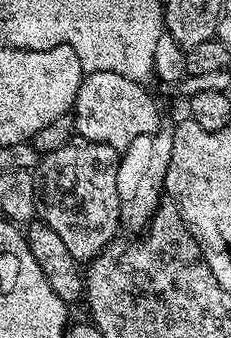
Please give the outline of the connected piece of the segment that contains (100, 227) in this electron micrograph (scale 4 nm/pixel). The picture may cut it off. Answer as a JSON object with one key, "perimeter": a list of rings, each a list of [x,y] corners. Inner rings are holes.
{"perimeter":[[[73,138],[71,143],[54,149],[37,164],[36,202],[42,222],[58,237],[77,261],[90,261],[117,238],[120,226],[118,165],[121,152],[111,143]]]}

